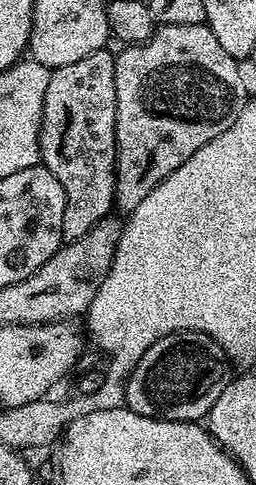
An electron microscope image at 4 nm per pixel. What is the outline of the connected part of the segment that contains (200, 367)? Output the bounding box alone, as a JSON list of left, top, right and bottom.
[125,329,232,422]

